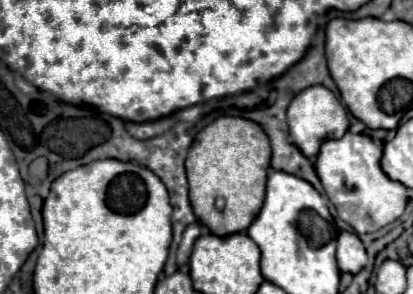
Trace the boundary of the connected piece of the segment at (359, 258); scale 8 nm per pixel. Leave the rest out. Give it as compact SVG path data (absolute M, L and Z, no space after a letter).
M354 232L338 234L336 260L338 260L338 268L350 274L358 274L366 266L366 250Z

